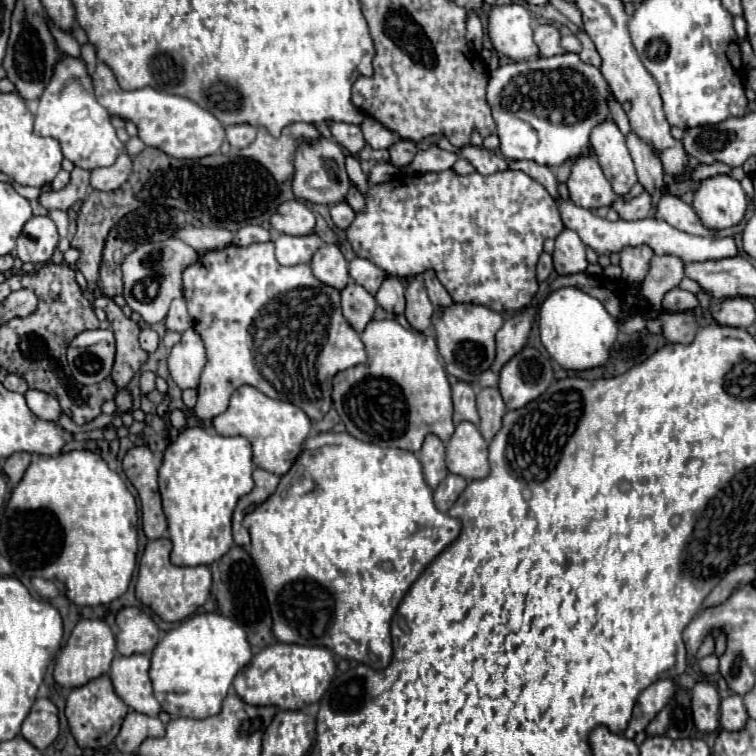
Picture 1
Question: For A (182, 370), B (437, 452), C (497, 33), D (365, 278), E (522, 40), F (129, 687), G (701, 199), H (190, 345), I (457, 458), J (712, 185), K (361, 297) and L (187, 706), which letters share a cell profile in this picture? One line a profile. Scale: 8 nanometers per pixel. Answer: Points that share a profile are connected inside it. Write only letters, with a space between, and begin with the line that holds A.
A H
B
C E
D
F
G J
I
K
L

